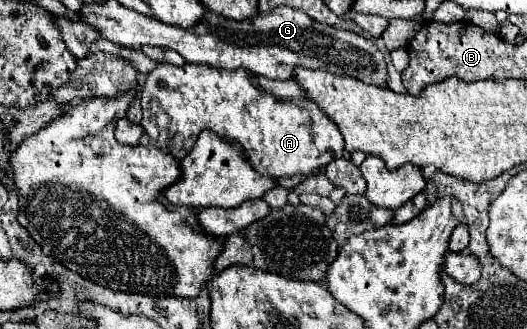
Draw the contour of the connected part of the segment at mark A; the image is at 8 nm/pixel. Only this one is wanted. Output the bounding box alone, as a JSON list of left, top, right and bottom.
[142,63,344,179]

